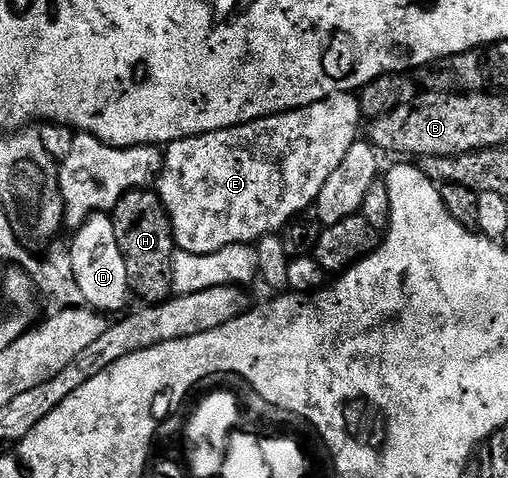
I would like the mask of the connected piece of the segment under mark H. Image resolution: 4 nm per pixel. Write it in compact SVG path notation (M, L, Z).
M134 188L121 198L110 215L114 238L118 238L118 250L122 250L122 262L126 262L131 295L148 306L164 303L173 295L172 255L178 251L164 203L155 191Z

